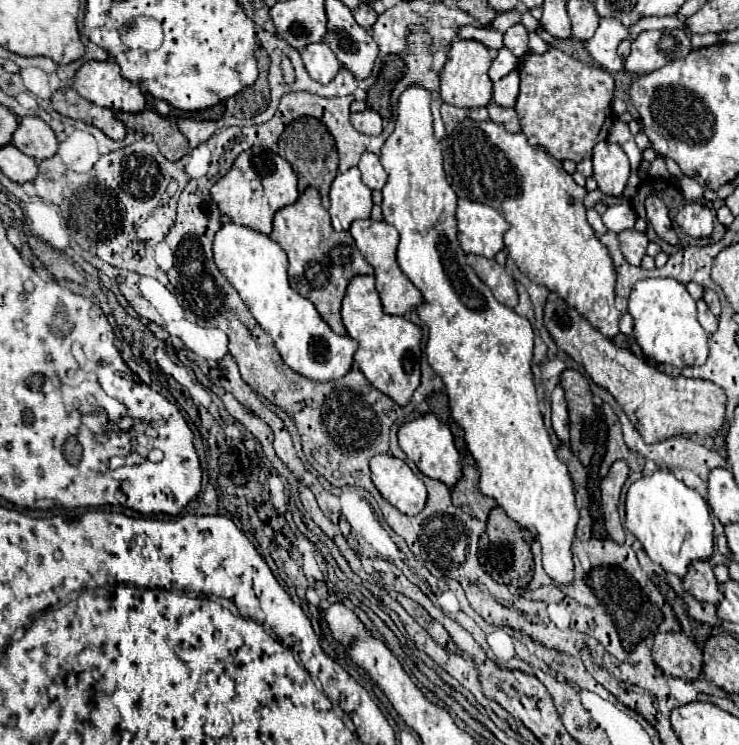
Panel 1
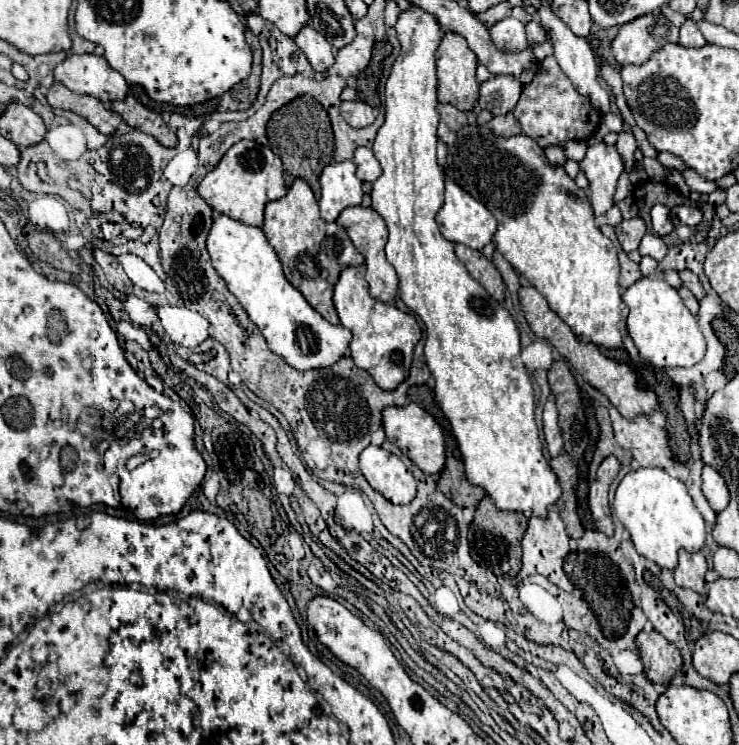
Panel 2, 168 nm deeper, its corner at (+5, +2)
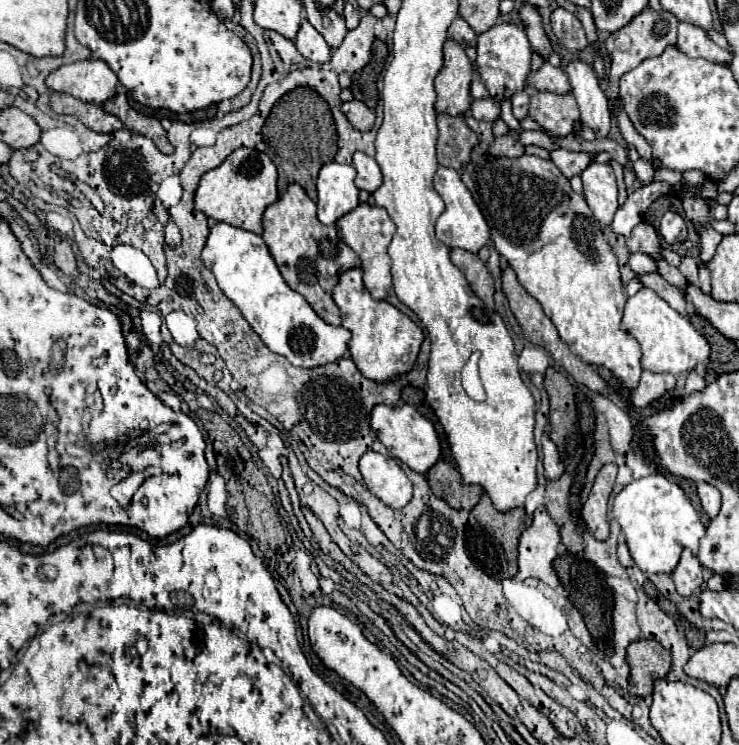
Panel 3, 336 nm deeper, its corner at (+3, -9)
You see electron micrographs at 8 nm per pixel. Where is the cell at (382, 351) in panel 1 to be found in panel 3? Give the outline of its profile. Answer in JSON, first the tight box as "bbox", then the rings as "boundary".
{"bbox":[333,267,423,383],"boundary":[[[359,267],[345,271],[339,277],[339,283],[333,289],[333,301],[341,311],[343,327],[349,329],[353,335],[349,351],[363,377],[377,383],[387,383],[413,369],[423,341],[423,331],[415,321],[411,321],[391,303],[375,301],[363,285],[363,271]]]}

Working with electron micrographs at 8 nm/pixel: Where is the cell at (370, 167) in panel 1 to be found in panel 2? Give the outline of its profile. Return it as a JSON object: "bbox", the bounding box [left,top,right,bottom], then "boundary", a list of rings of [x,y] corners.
{"bbox":[353,146,381,182],"boundary":[[[359,146],[359,148],[355,150],[353,162],[357,164],[357,178],[359,178],[359,180],[375,182],[375,180],[381,176],[381,164],[379,164],[379,160],[375,158],[375,154],[373,154],[369,148]]]}

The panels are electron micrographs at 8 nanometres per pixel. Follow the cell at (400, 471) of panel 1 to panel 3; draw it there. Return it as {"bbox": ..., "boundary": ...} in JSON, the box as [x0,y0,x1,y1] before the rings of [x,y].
{"bbox":[359,451,413,509],"boundary":[[[367,451],[359,461],[367,489],[387,507],[403,509],[413,497],[413,483],[389,455]]]}

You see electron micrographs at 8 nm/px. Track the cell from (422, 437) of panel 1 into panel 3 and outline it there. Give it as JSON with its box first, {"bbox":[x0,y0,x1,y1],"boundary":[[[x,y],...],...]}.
{"bbox":[371,405,441,475],"boundary":[[[379,405],[371,411],[371,429],[377,433],[379,441],[387,447],[389,455],[393,459],[399,459],[405,463],[411,471],[425,475],[439,459],[441,447],[435,433],[435,427],[431,421],[427,421],[413,405],[399,405],[399,407],[387,407]]]}

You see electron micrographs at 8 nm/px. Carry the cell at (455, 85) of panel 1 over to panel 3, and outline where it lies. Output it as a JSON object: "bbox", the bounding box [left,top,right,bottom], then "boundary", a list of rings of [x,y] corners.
{"bbox":[435,39,473,117],"boundary":[[[447,39],[445,47],[445,63],[439,75],[435,77],[435,91],[437,91],[437,103],[435,109],[439,113],[461,117],[467,109],[471,109],[471,79],[473,79],[473,67],[465,53],[465,49]]]}

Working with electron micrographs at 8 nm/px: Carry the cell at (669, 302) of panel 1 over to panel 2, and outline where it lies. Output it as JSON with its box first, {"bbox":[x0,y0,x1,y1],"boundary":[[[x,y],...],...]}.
{"bbox":[623,278,705,368],"boundary":[[[641,278],[623,292],[623,302],[629,308],[629,336],[639,348],[639,354],[655,368],[693,366],[705,356],[705,338],[695,316],[685,308],[677,290],[663,278]]]}

